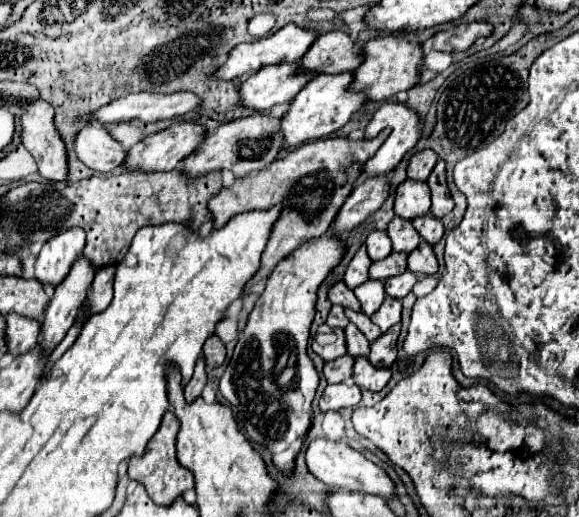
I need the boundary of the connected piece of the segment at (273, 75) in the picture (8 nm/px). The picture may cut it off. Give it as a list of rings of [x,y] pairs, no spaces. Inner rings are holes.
[[[298,61],[266,65],[256,75],[242,81],[240,99],[246,107],[268,111],[272,105],[292,101],[316,75],[320,73],[300,69]]]

